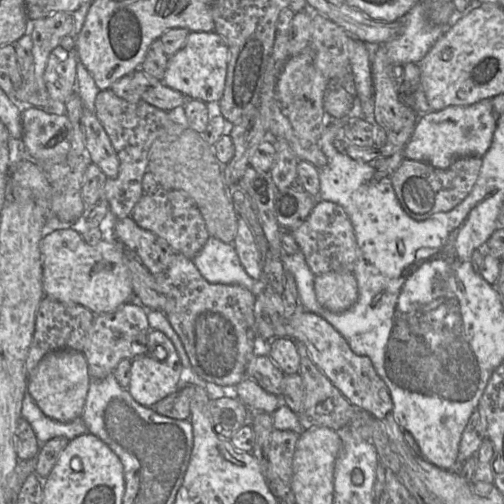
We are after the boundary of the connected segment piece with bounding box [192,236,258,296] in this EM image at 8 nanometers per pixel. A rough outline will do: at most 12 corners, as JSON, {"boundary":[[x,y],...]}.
{"boundary":[[210,236],[192,260],[212,284],[258,293],[233,244]]}

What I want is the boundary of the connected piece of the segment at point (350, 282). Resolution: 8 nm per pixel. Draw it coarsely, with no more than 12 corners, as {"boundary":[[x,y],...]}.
{"boundary":[[353,273],[317,275],[318,303],[335,313],[358,299]]}

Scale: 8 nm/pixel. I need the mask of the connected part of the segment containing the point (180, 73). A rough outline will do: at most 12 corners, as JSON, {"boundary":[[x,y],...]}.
{"boundary":[[190,32],[162,82],[186,99],[219,102],[230,48]]}

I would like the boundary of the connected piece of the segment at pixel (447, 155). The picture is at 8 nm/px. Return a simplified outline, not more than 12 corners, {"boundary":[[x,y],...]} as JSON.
{"boundary":[[491,99],[420,115],[404,158],[448,168],[481,158]]}

